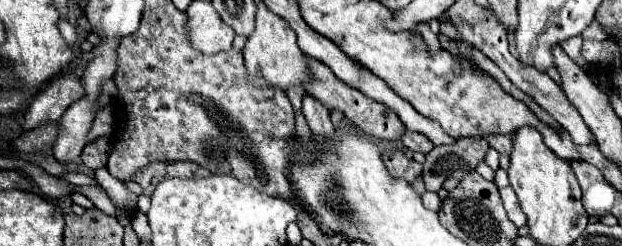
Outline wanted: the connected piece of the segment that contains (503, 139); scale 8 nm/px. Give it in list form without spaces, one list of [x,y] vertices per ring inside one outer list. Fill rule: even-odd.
[[[493,134],[493,136],[487,136],[485,140],[487,140],[489,146],[495,148],[499,154],[509,154],[511,148],[513,148],[513,136],[511,136],[511,134],[505,134],[505,136]]]

